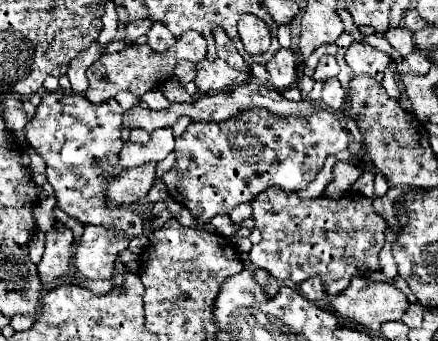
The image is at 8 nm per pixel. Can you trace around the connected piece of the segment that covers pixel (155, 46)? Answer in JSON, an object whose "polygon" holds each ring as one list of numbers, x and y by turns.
{"polygon":[[155,21,153,27,151,27,149,33,147,33,147,45,149,45,153,51,163,53,163,51,167,51,173,43,175,43,175,37,169,33,169,29,167,29,165,25,161,25,161,23]]}

